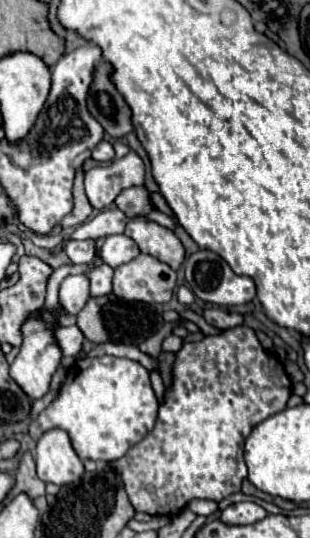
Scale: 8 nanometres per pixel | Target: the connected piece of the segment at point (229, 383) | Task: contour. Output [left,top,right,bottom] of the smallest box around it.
[107,325,291,515]

